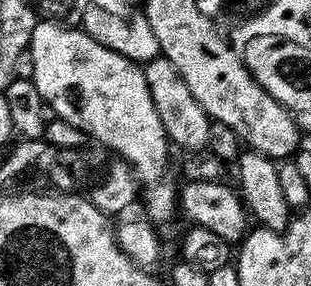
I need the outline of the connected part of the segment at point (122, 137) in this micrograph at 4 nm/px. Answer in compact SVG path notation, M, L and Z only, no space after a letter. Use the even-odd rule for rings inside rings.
M54 20L36 21L29 52L33 56L33 76L37 92L41 92L44 102L53 106L55 117L69 120L69 124L77 124L87 133L88 139L100 142L112 150L131 167L136 179L141 183L141 206L147 209L146 217L152 223L167 222L177 214L177 186L174 186L167 174L167 150L169 143L167 133L161 124L161 116L157 116L157 108L153 104L153 96L149 96L149 84L145 84L143 66L149 60L160 57L159 45L153 42L153 34L139 36L143 42L127 42L129 50L125 56L105 48L105 44L97 44L93 36L89 36L81 28L72 28ZM128 56L133 56L130 62Z

